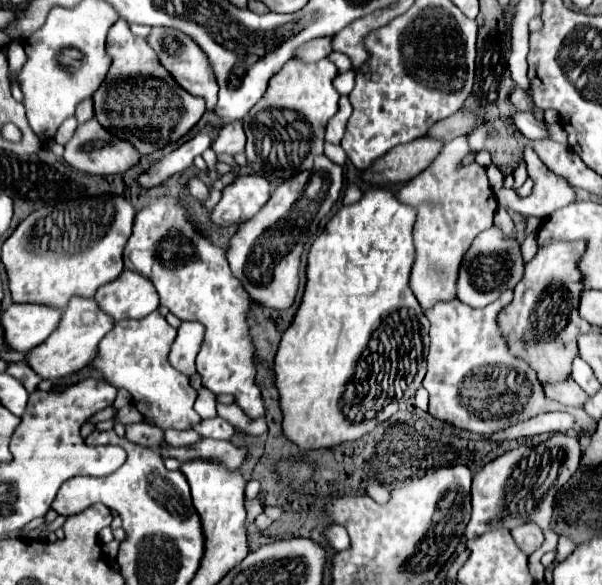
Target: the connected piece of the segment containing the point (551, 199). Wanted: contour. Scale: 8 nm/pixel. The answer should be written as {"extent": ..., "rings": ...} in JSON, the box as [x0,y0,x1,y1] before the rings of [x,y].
{"extent":[497,147,579,217],"rings":[[[525,147],[525,163],[527,163],[528,176],[533,180],[533,191],[529,197],[521,199],[515,191],[503,191],[499,189],[497,201],[503,209],[513,209],[521,215],[533,215],[533,217],[547,217],[559,207],[571,205],[579,199],[577,191],[569,185],[567,179],[561,175],[555,175],[531,149]]]}

